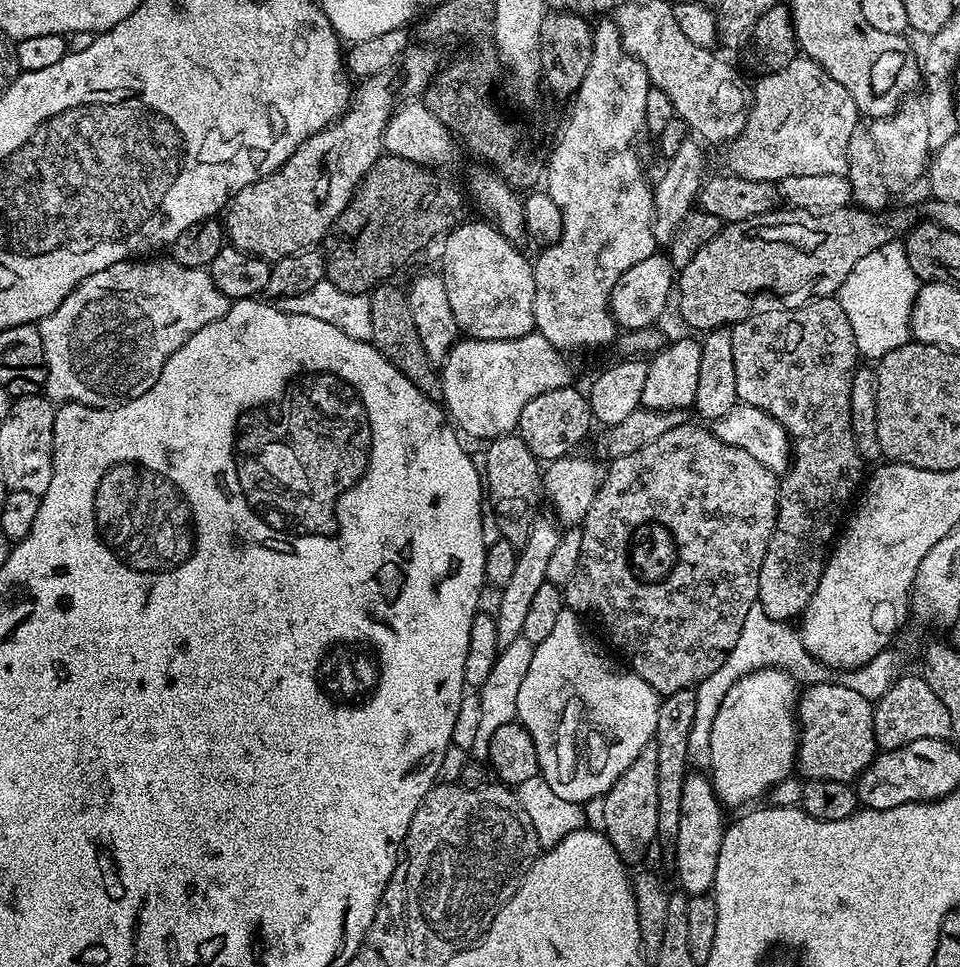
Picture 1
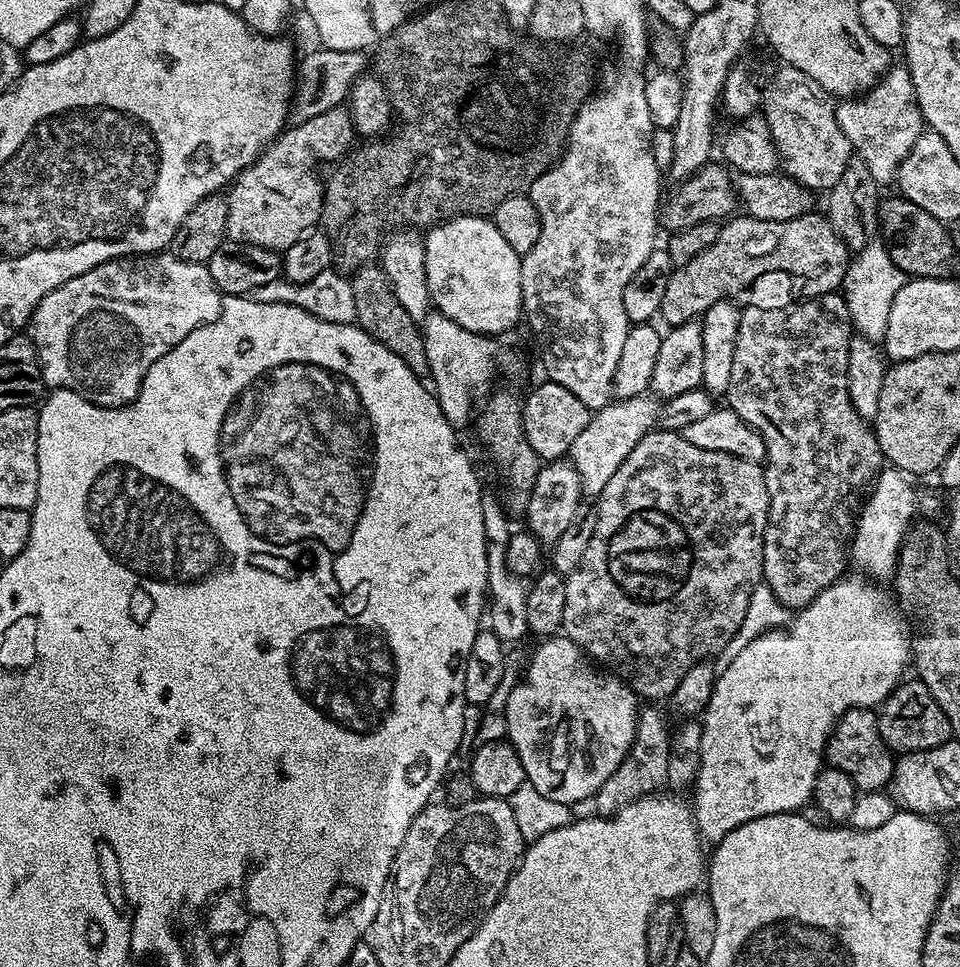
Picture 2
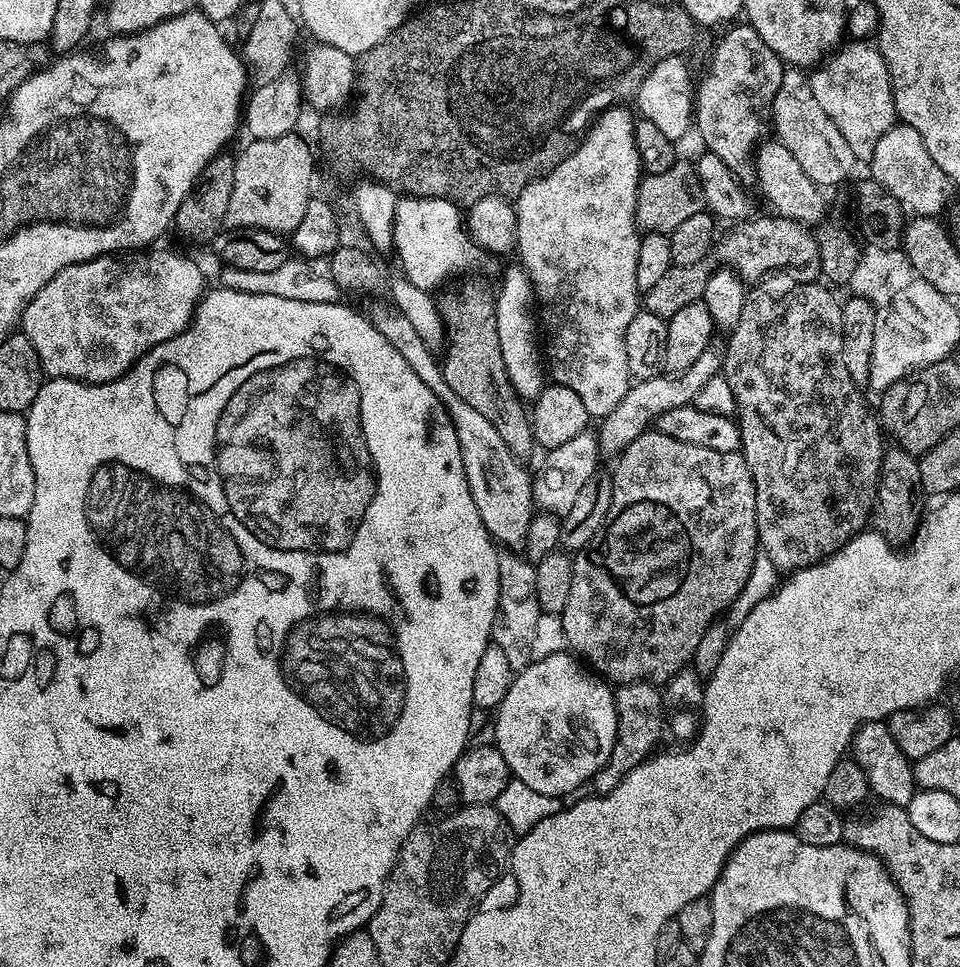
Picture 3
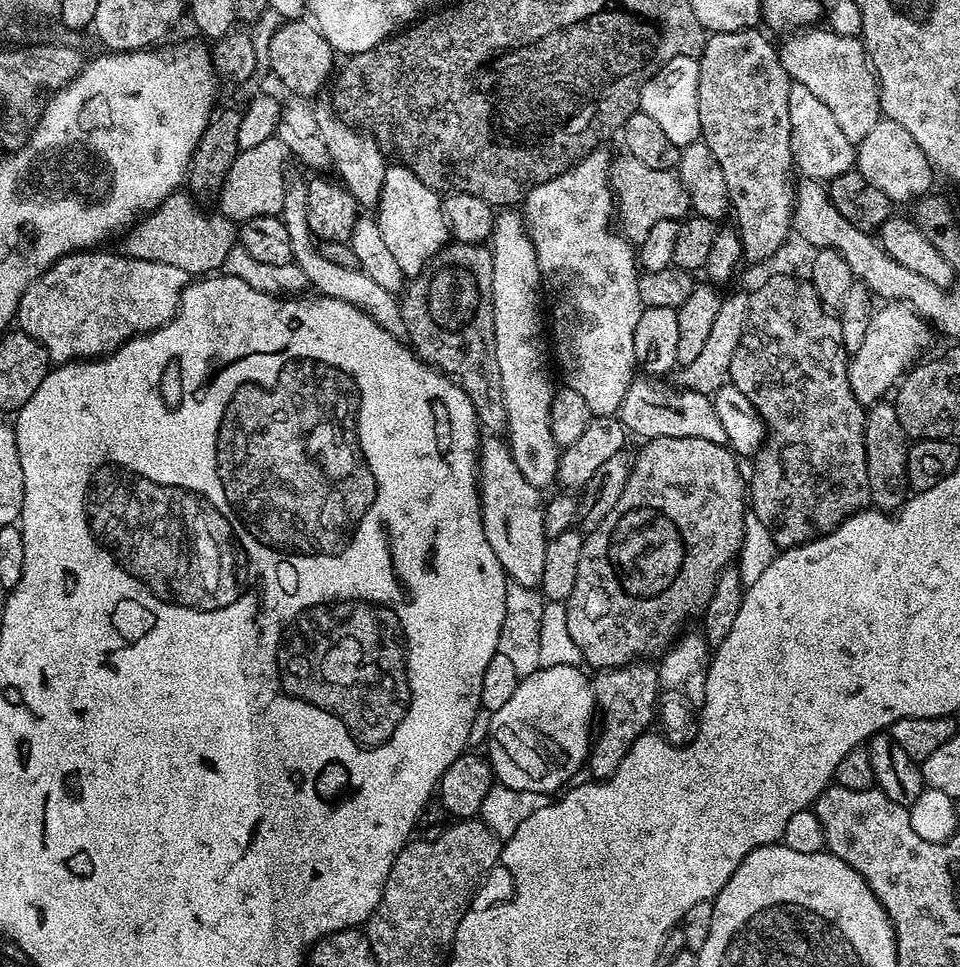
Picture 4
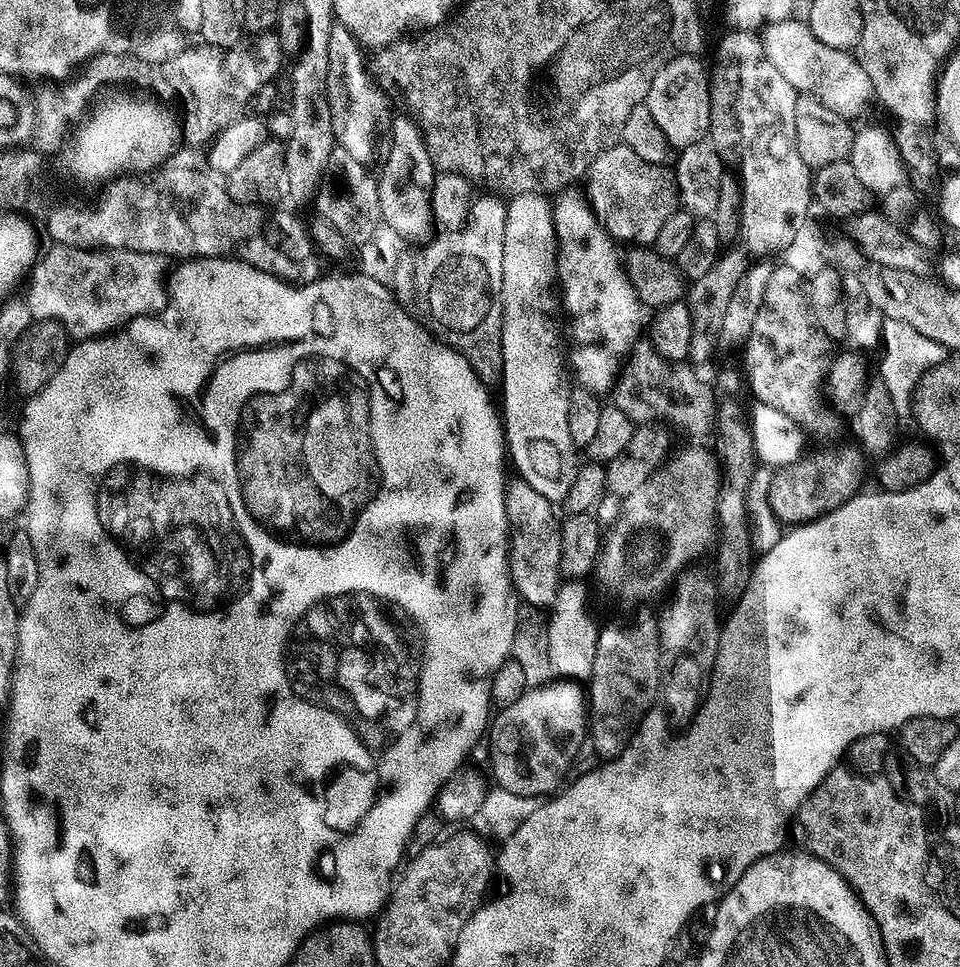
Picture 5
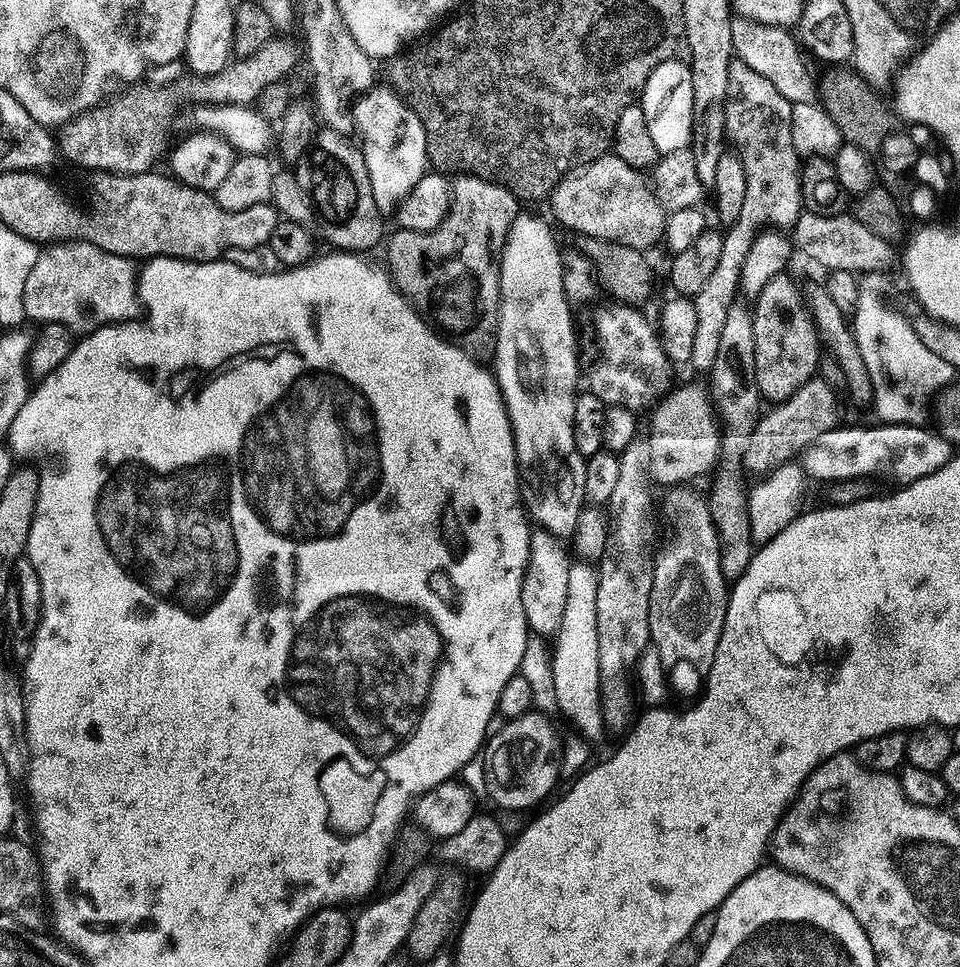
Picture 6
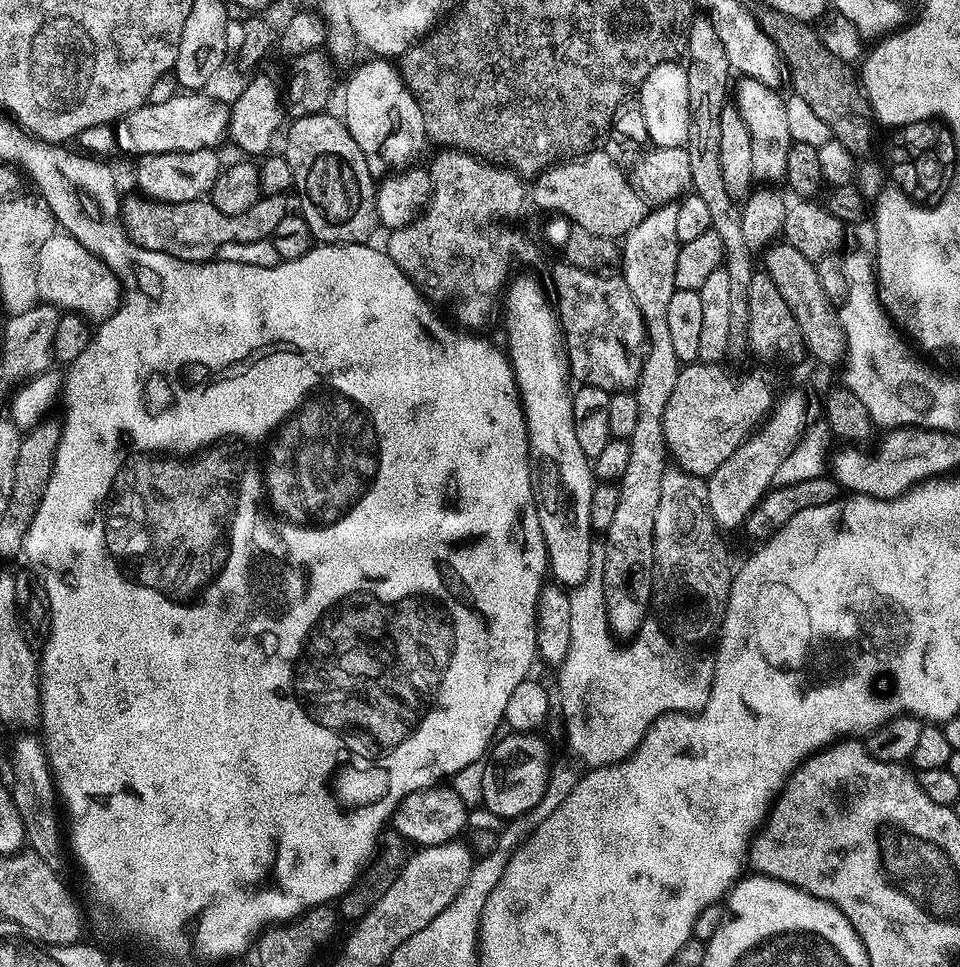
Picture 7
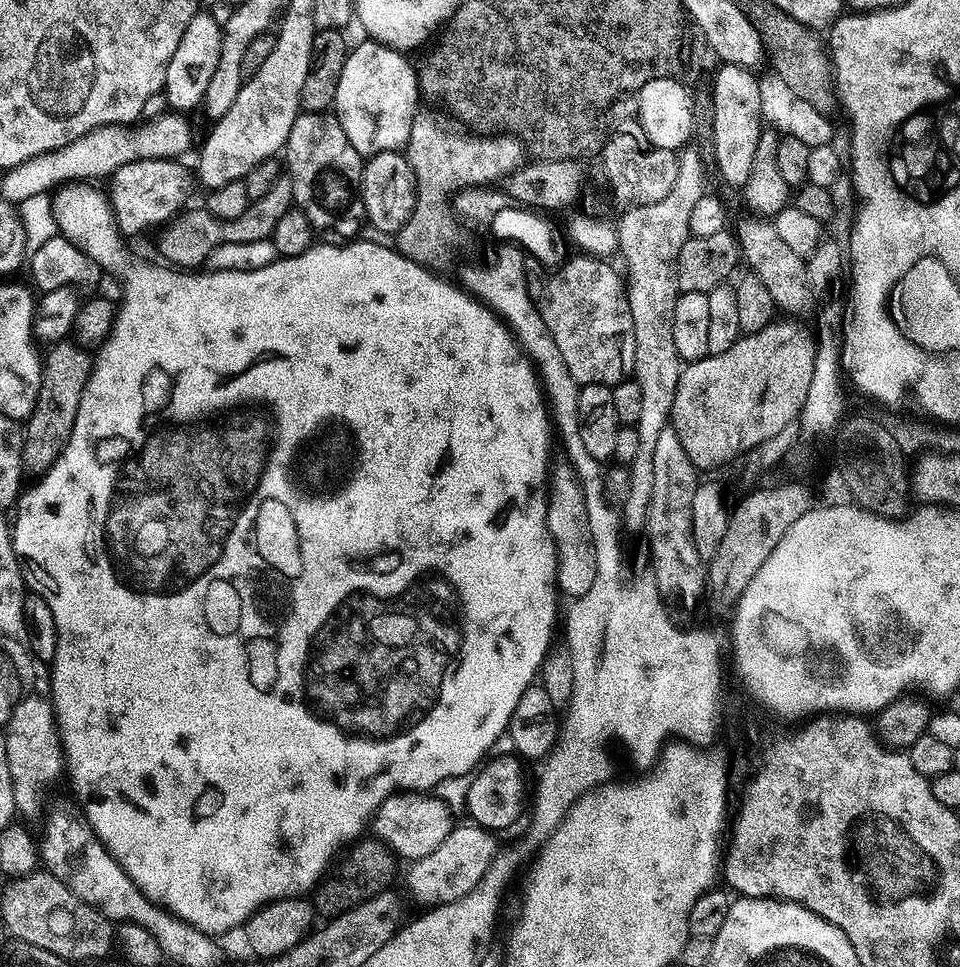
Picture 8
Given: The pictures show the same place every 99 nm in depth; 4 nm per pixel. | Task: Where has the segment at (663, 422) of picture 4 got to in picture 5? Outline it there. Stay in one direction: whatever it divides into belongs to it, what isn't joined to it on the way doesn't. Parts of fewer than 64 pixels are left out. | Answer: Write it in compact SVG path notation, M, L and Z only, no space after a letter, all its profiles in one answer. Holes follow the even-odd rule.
M640 338L632 345L630 355L624 360L610 389L611 403L637 426L668 419L669 425L689 428L698 436L704 436L707 432L709 435L716 422L718 396L713 385L700 380L695 371L699 372L691 363L673 362L659 356L651 339Z

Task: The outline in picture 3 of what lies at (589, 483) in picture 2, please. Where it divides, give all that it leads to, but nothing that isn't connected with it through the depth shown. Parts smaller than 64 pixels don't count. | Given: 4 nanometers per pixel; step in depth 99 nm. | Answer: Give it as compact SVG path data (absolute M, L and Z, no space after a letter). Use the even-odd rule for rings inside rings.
M715 347L708 349L698 357L698 362L690 366L687 370L682 370L675 374L657 374L648 380L636 380L629 387L627 394L599 421L598 439L600 441L600 451L605 457L619 457L634 438L638 438L643 432L649 431L650 425L657 416L666 414L666 410L675 408L687 408L693 403L695 396L700 390L715 376L721 375L722 356L719 351L715 352Z

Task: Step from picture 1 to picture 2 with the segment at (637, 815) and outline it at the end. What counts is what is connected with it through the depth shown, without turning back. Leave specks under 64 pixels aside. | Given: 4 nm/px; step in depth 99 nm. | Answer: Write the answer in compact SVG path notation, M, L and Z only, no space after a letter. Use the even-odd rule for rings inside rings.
M644 706L637 711L634 742L626 754L626 758L606 778L603 791L608 792L609 809L615 810L624 807L632 800L645 794L656 794L668 784L667 759L671 757L672 732L668 728L668 720L659 712L659 707ZM648 707L648 708L644 708Z

